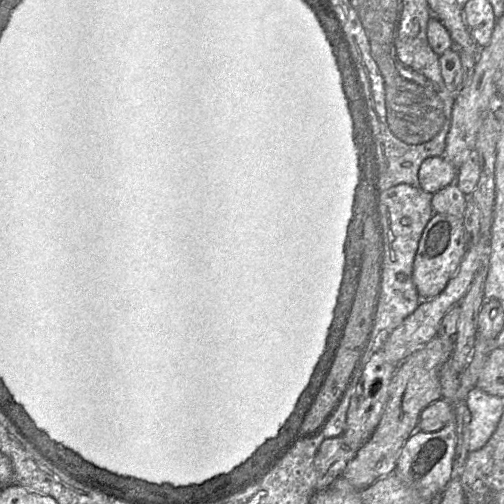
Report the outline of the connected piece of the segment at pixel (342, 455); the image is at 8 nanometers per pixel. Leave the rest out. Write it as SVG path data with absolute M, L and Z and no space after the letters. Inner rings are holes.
M342 436L323 440L314 459L315 494L324 491L342 475L356 452L348 446Z

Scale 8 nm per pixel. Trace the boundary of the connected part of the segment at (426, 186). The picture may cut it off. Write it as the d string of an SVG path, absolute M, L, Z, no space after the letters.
M444 157L427 158L418 171L419 187L433 195L450 184L456 184L457 174L455 166Z

